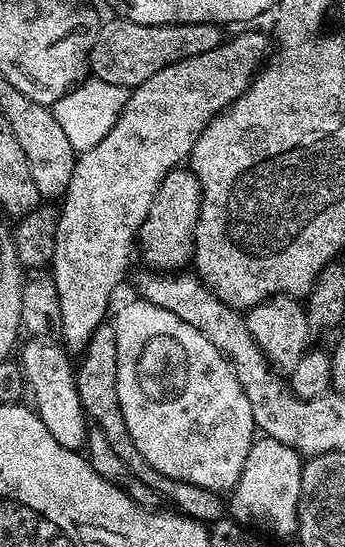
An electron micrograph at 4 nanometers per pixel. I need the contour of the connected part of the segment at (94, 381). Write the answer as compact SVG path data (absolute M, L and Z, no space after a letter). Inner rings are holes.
M109 321L100 324L92 336L92 340L87 344L86 349L81 351L80 357L76 362L76 373L74 379L78 385L78 395L82 400L82 406L86 409L89 421L95 427L103 430L106 442L120 460L129 470L140 479L142 485L155 495L163 494L166 498L171 498L175 502L181 513L197 518L203 524L213 524L227 513L228 506L224 501L223 495L217 490L205 490L196 484L188 484L184 480L176 480L172 476L164 476L164 472L158 472L132 444L132 436L124 424L124 416L120 410L120 396L118 395L118 353L116 352L116 332Z

